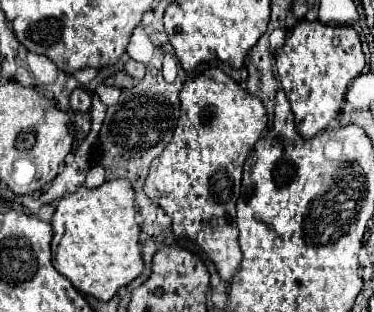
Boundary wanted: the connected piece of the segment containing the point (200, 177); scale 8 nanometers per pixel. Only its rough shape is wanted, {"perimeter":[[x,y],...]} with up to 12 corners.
{"perimeter":[[221,69],[179,95],[145,193],[229,283],[263,103]]}

